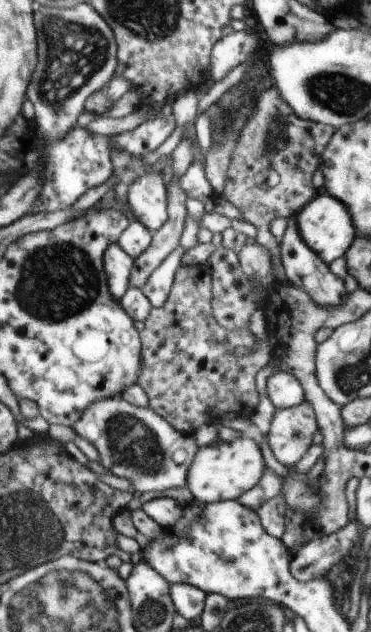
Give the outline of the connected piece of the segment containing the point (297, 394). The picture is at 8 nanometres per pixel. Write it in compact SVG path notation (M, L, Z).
M288 372L273 373L267 380L267 394L276 410L281 412L299 406L305 400L301 381Z

